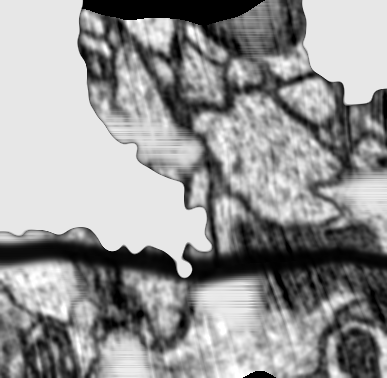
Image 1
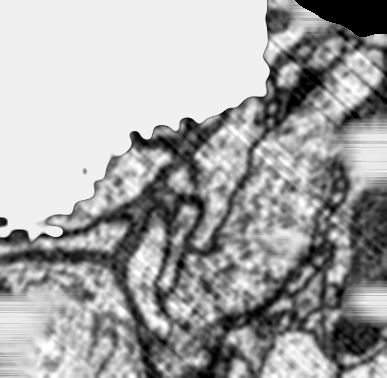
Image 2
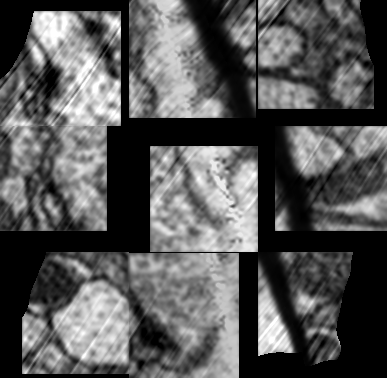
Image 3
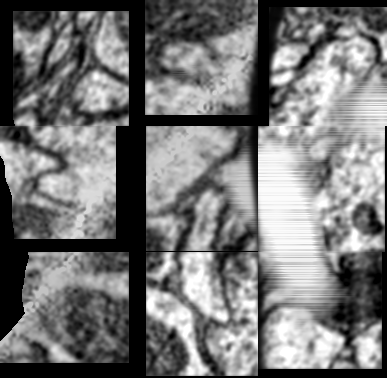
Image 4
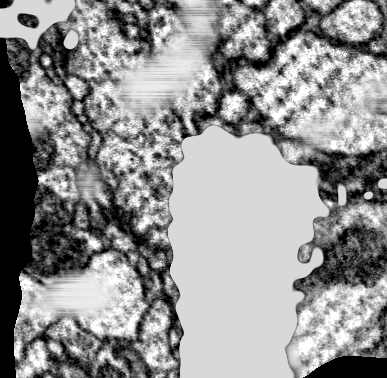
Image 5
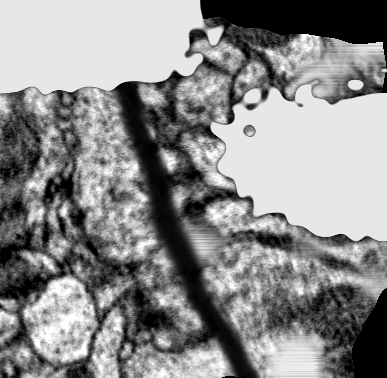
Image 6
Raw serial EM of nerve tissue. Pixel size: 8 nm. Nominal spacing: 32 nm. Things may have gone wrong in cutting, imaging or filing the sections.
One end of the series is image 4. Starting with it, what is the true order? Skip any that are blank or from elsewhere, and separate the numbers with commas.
4, 1, 5, 3, 6, 2

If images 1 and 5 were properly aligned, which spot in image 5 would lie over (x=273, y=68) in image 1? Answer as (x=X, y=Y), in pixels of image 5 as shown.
(x=312, y=0)

